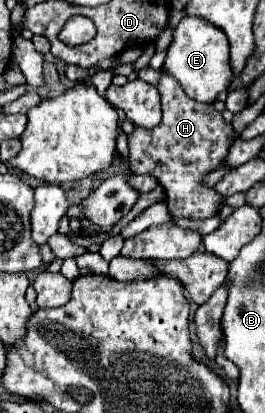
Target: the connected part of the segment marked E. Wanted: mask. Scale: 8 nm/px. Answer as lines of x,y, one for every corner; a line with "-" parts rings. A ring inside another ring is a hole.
185,17
175,29
173,29
173,43
167,49
163,69
175,77
183,91
201,103
213,103
221,91
225,91
231,85
233,71
229,65
229,43
227,35
219,31
219,27
207,23
199,17

